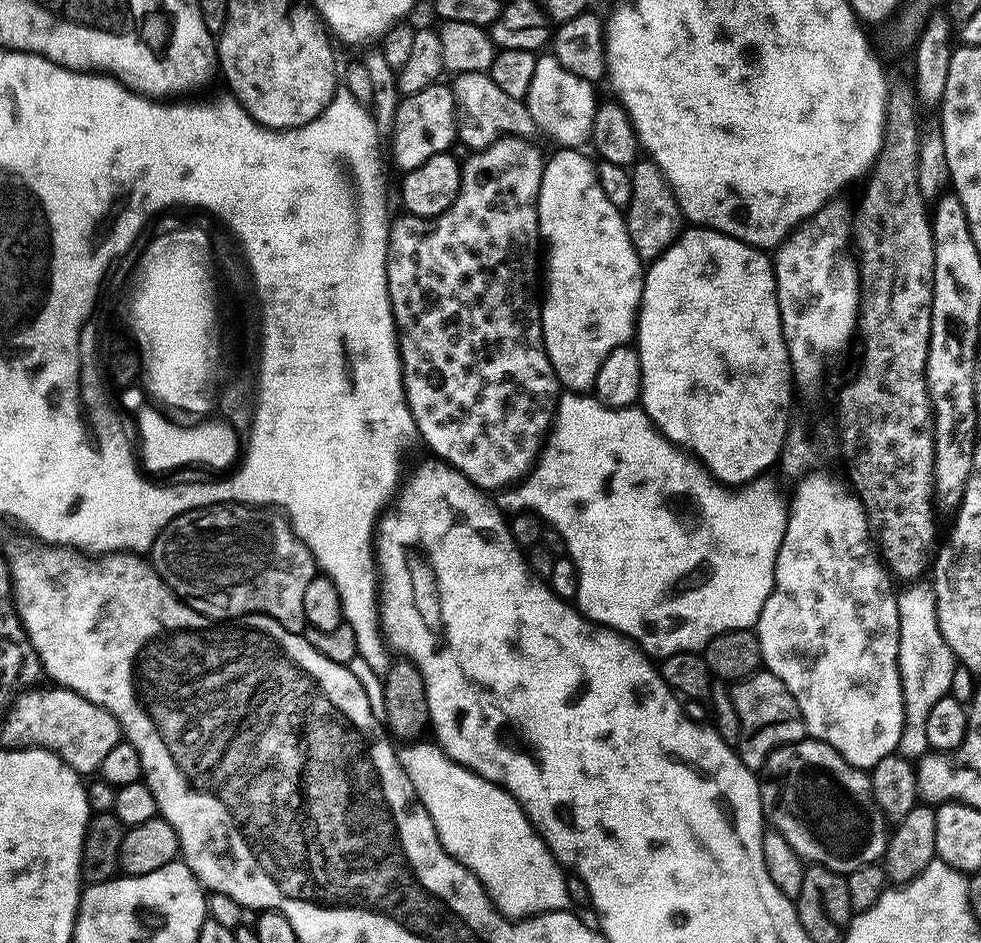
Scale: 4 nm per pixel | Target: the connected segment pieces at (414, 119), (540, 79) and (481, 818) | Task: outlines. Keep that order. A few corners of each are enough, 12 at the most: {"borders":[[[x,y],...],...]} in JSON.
{"borders":[[[447,83],[403,97],[390,133],[392,160],[414,170],[458,140]],[[537,55],[531,123],[557,145],[587,145],[598,107],[589,81]],[[439,744],[398,755],[444,849],[509,918],[567,909],[503,786]]]}

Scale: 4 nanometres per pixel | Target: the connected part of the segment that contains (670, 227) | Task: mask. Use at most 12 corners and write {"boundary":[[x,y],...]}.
{"boundary":[[650,158],[630,168],[628,233],[641,261],[680,239],[686,221]]}

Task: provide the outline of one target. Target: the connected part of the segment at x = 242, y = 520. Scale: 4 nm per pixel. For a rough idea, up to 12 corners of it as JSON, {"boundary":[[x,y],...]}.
{"boundary":[[283,511],[183,512],[150,556],[190,607],[305,631],[311,549]]}

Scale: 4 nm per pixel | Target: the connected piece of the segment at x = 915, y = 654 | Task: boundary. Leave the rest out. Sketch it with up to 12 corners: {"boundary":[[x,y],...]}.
{"boundary":[[933,585],[896,597],[904,722],[899,751],[929,751],[930,706],[958,665]]}

